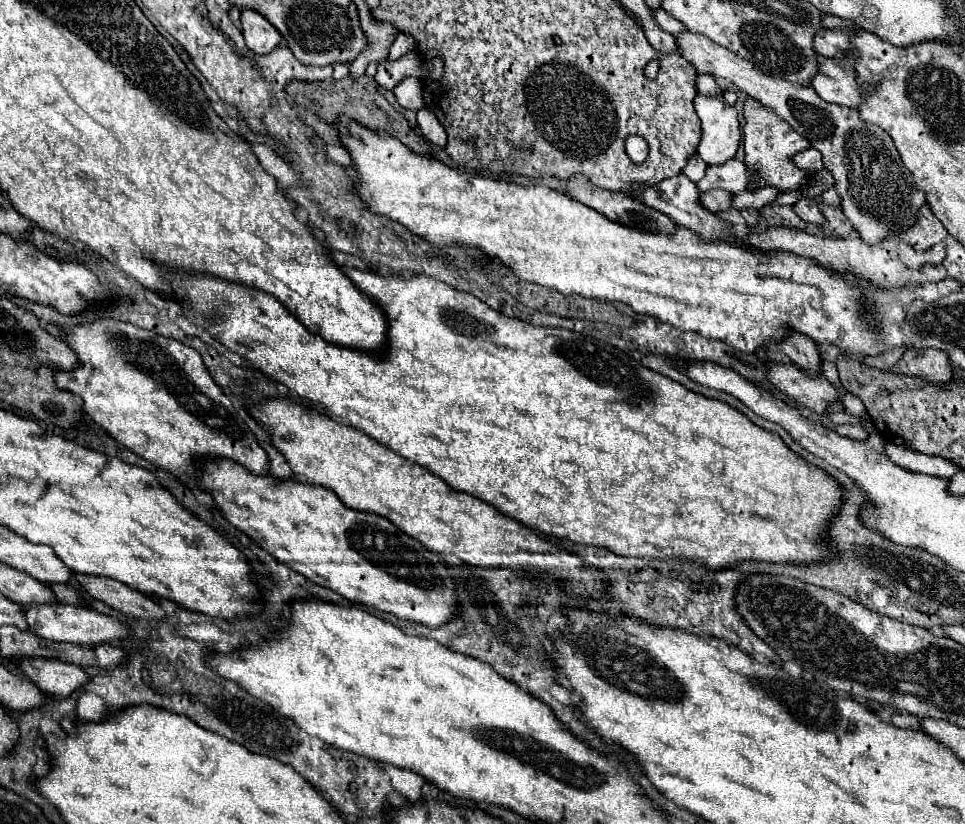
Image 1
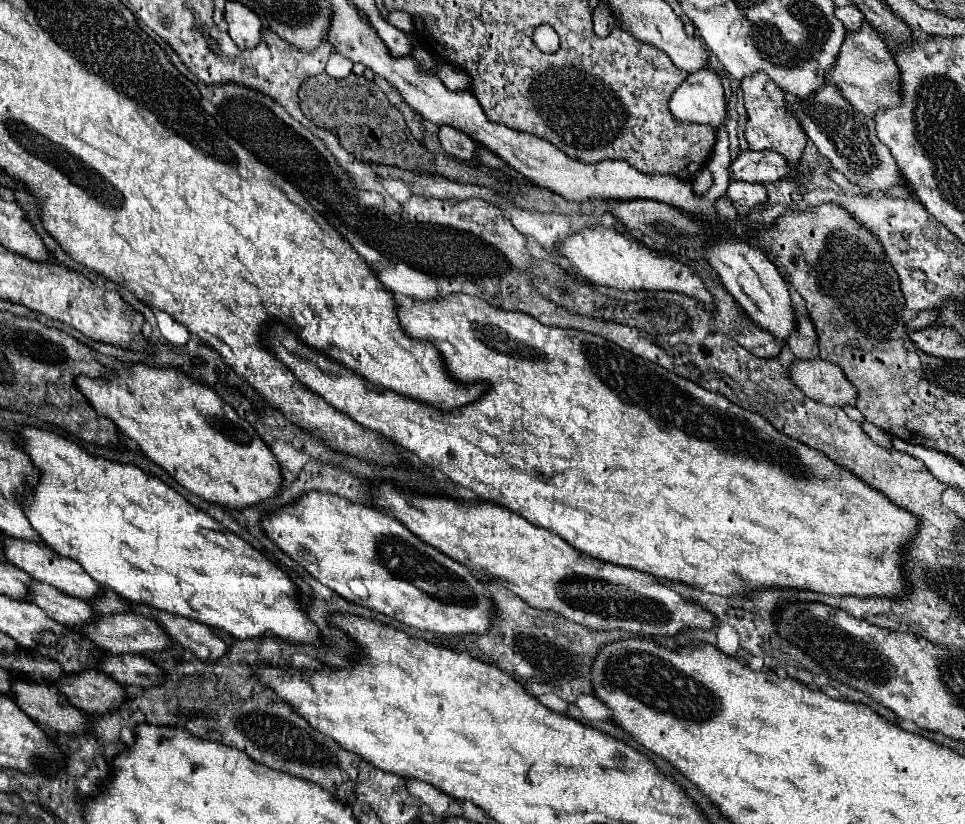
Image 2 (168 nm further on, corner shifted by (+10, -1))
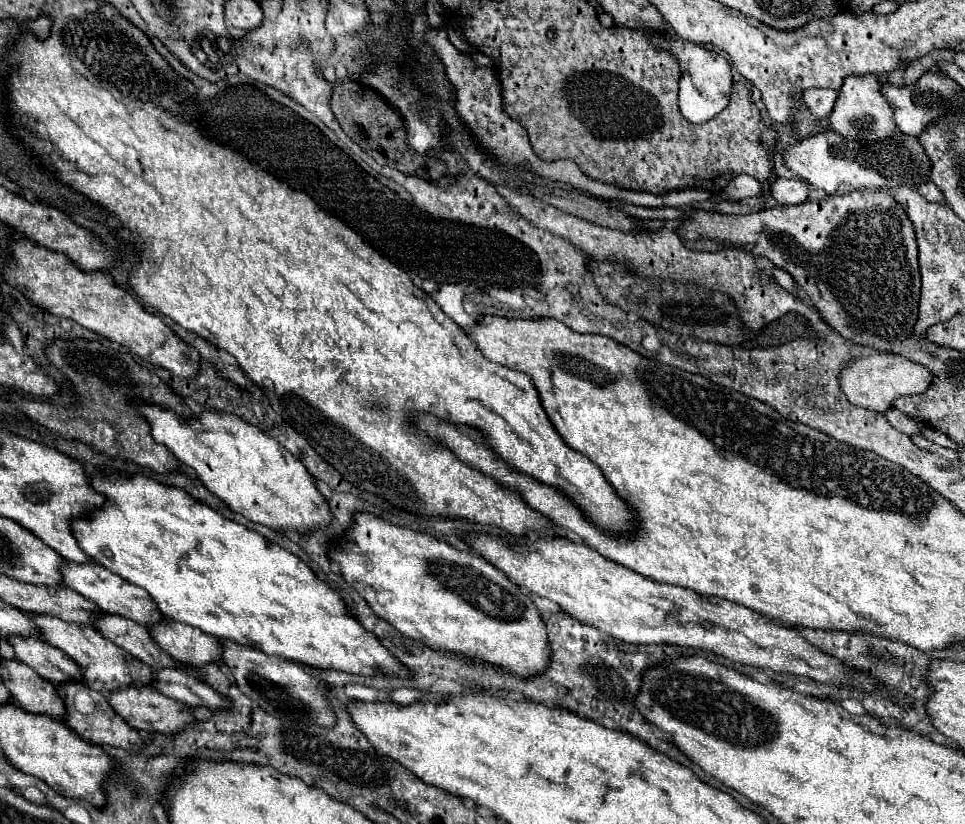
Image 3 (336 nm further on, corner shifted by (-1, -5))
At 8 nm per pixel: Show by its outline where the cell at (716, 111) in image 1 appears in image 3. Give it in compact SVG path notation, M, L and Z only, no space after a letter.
M671 29L667 33L659 33L659 35L643 31L643 35L657 49L663 49L663 51L675 55L675 59L679 61L679 69L681 69L679 107L681 107L681 113L683 113L685 119L689 119L691 123L705 123L705 121L713 119L717 113L721 113L727 107L733 77L731 77L731 67L729 67L725 57L721 57L719 53L715 53L715 51L703 47L703 45L679 39Z

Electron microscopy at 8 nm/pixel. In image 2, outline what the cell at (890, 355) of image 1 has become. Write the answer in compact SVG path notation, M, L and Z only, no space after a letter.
M930 309L930 311L920 311L918 317L914 321L908 323L908 331L920 331L928 325L932 325L936 321L936 309Z

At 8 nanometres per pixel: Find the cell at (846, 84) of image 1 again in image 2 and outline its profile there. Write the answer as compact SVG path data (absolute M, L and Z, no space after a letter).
M864 21L858 31L846 31L844 43L838 53L838 61L826 73L824 83L836 87L836 91L848 103L852 103L854 109L862 111L868 117L874 117L874 113L882 107L896 107L896 103L900 103L898 67L886 43L880 39L880 33L868 21Z

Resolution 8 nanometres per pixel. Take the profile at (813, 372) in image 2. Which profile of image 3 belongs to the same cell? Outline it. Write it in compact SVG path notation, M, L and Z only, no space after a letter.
M875 351L871 355L863 355L857 361L849 363L843 371L841 371L841 389L847 395L847 399L859 407L865 409L873 409L873 411L887 411L893 407L893 401L905 395L913 395L913 393L923 393L931 387L933 383L933 373L915 363L909 361L901 355L891 355L891 353L883 353L883 351Z

